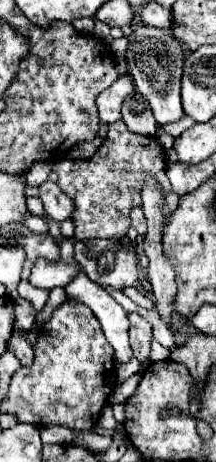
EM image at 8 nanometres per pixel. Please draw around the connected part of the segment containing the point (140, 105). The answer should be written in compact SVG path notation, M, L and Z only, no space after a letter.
M137 90L123 100L121 114L123 114L123 122L125 122L129 132L145 134L145 136L155 136L159 124L153 118L149 102Z

